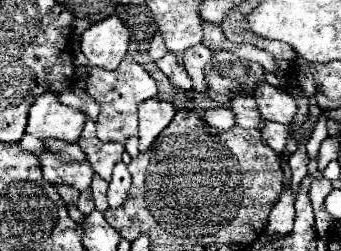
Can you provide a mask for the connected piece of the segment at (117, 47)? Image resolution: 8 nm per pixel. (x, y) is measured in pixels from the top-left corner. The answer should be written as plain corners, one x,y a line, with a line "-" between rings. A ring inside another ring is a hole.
109,16
81,34
81,52
91,66
115,70
127,54
129,30
117,16

